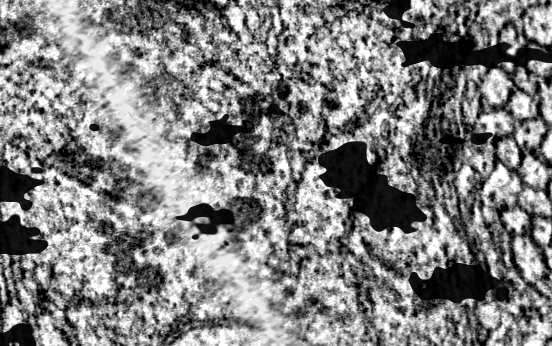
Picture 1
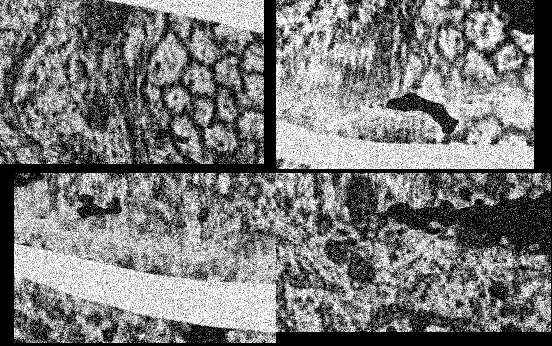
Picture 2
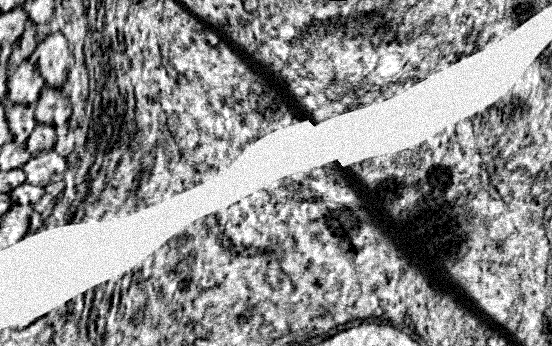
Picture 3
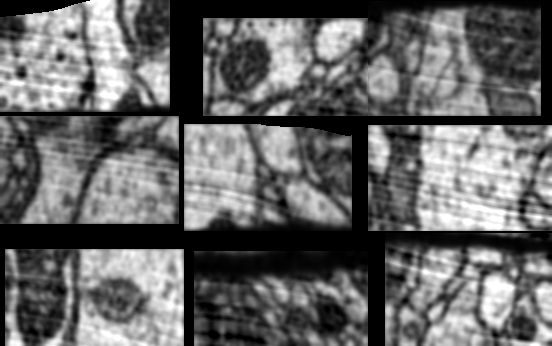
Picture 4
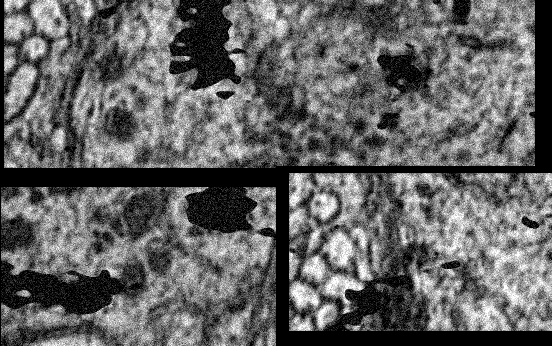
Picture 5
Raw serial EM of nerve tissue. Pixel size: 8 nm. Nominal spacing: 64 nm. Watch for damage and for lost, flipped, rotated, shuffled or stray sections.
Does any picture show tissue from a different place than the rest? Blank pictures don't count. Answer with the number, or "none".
4

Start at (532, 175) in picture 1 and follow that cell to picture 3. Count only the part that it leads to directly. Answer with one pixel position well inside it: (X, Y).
(11, 157)

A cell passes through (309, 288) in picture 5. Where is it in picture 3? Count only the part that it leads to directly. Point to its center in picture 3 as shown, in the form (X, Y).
(21, 121)

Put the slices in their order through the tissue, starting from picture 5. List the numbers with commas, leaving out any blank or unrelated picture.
5, 2, 1, 3

